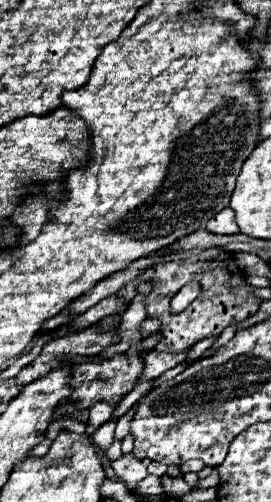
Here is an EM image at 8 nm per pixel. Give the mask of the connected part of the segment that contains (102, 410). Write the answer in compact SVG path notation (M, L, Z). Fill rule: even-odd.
M96 402L96 404L92 406L92 410L90 410L90 418L88 418L86 434L88 434L88 436L94 436L96 428L100 428L104 422L110 420L114 408L116 408L116 406L110 406L110 404L106 404L106 402Z

